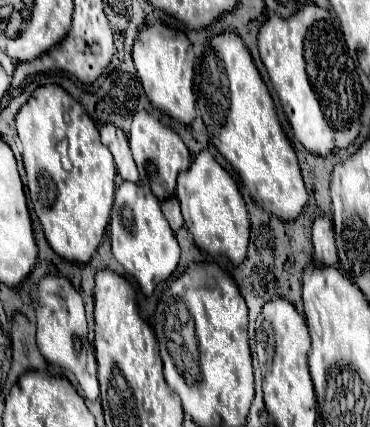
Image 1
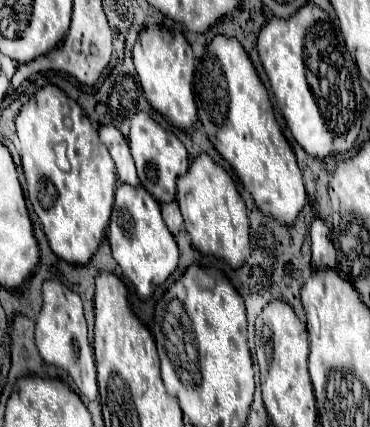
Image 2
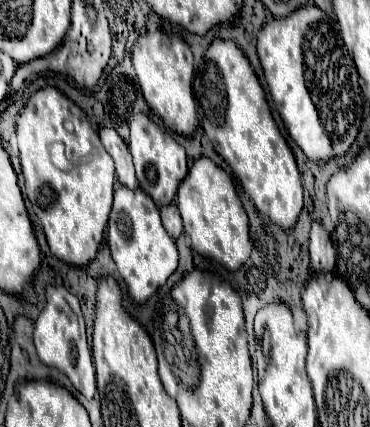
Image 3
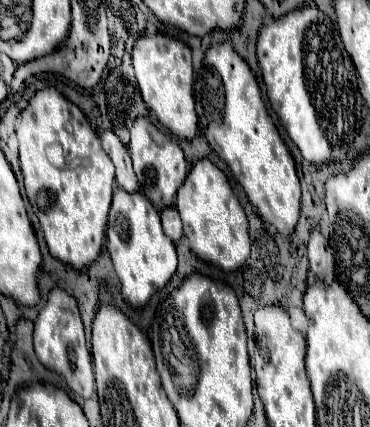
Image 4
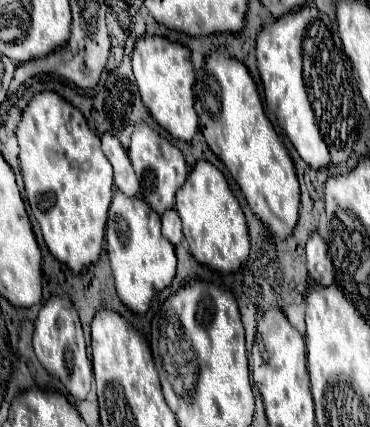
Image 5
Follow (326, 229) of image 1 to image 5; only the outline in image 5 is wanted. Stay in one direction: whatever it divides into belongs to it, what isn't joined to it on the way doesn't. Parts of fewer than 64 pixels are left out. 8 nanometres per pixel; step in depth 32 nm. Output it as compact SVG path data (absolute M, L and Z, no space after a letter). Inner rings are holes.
M314 232L306 244L306 262L308 262L308 272L310 276L322 284L330 286L334 284L334 266L332 266L332 256L328 252L326 240Z

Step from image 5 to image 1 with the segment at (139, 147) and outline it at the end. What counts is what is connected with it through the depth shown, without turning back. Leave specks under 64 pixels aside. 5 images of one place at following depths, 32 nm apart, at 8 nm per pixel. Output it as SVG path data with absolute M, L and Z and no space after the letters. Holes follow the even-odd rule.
M140 110L132 118L132 130L128 134L128 142L140 172L140 182L150 186L152 192L158 196L158 200L166 200L168 196L172 196L176 192L178 174L190 166L190 152L182 142L182 138L176 134L176 130L162 124L146 110Z

